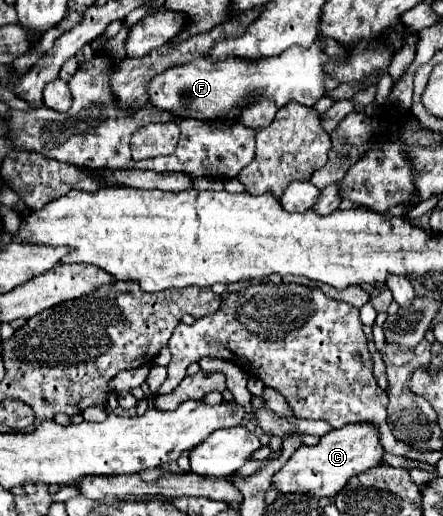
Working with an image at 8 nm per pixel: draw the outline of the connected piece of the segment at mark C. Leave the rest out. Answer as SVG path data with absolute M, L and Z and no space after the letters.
M347 424L339 430L331 430L329 434L325 434L317 446L301 446L273 476L271 484L281 494L309 494L315 498L333 498L351 476L377 466L383 460L383 454L385 452L373 426Z

